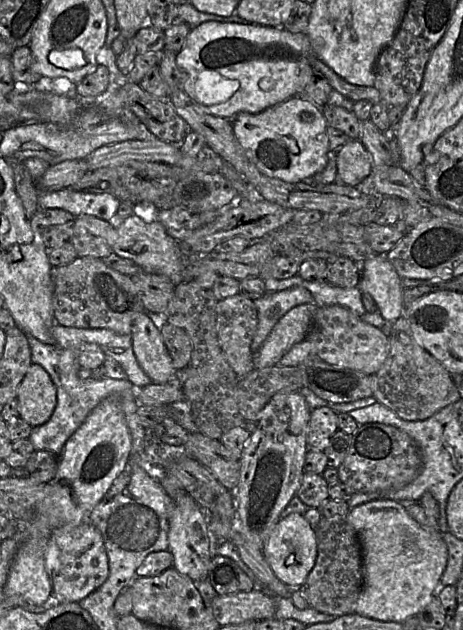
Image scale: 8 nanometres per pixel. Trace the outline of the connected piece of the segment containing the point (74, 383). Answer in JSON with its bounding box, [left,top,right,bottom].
[26,323,152,461]

